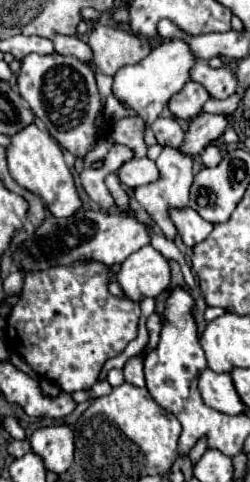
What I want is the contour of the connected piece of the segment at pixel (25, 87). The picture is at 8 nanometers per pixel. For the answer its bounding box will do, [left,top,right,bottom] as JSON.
[17,52,99,156]

